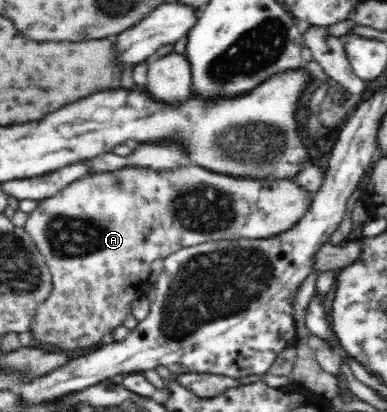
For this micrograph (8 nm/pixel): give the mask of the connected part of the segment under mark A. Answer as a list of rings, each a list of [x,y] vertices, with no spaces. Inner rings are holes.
[[[199,166],[177,167],[176,170],[154,171],[146,167],[124,167],[117,171],[96,173],[91,172],[88,176],[76,180],[65,186],[58,194],[51,198],[42,200],[34,212],[29,212],[25,229],[31,239],[36,243],[38,250],[45,256],[46,265],[51,272],[52,289],[51,295],[45,301],[39,302],[35,306],[36,312],[32,315],[34,319],[33,338],[54,346],[54,350],[84,350],[90,348],[92,344],[98,344],[104,334],[108,334],[112,328],[120,326],[124,318],[130,314],[130,302],[136,300],[145,290],[147,279],[150,274],[150,264],[158,258],[166,258],[173,252],[189,246],[196,246],[210,241],[236,240],[236,239],[267,239],[278,236],[286,232],[287,229],[294,228],[299,220],[302,220],[304,213],[311,208],[311,202],[314,201],[314,193],[308,193],[305,188],[296,184],[293,180],[254,180],[249,177],[233,177],[217,172],[208,172],[206,168]]]

